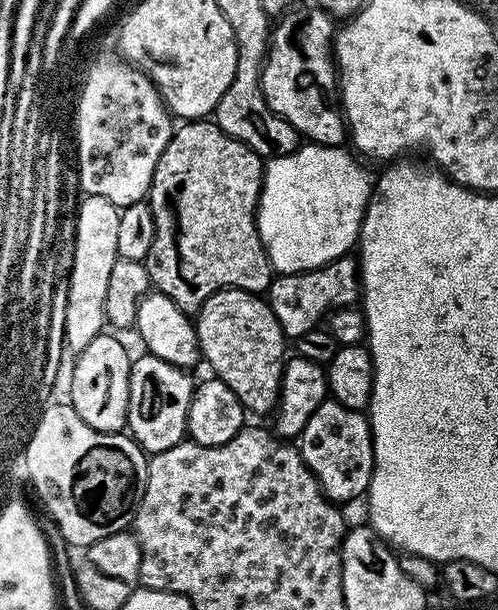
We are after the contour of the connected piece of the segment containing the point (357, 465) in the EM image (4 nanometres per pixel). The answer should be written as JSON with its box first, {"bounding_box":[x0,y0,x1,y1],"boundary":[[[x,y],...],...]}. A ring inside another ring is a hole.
{"bounding_box":[298,400,374,504],"boundary":[[[325,400],[306,420],[306,428],[298,435],[298,449],[302,460],[314,472],[324,489],[324,495],[332,502],[345,504],[356,497],[367,495],[368,485],[374,472],[374,444],[372,424],[367,413],[351,410],[342,404]]]}

